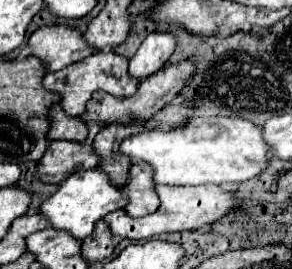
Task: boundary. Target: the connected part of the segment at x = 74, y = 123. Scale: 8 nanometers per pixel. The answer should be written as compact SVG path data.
M54 103L50 109L50 127L48 127L48 139L66 139L66 141L84 141L88 135L86 123L82 123L78 117L64 115L60 111L60 105Z

